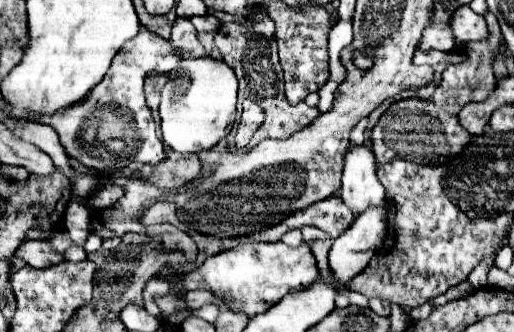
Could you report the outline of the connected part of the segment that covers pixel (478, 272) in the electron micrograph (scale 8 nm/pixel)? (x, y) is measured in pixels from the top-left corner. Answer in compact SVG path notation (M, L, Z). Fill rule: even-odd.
M493 257L489 259L483 259L479 263L479 267L475 267L469 277L467 277L467 283L473 287L473 289L481 289L481 287L487 287L487 267L493 265Z

